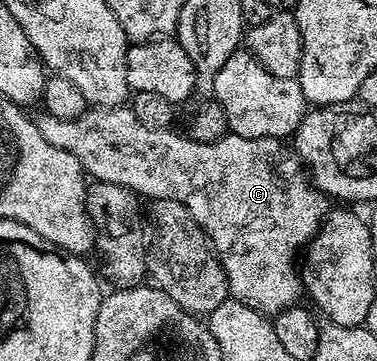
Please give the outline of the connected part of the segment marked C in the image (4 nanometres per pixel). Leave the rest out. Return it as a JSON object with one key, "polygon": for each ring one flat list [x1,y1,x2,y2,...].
{"polygon":[[129,106,115,108,90,107,79,118,64,120,48,114,36,117,39,134,65,150,79,161,82,169,101,184,114,184,130,188,138,197,150,196,150,201,178,200,184,211,190,212,200,226,227,274,229,294,262,314,276,314,292,308,303,296,303,281,299,275,299,257,303,249,321,229,331,211,330,197,314,188,312,183,288,184,273,169,272,140,252,140,227,135,219,142,200,144,188,135,168,132,165,128,152,128,137,120]]}

